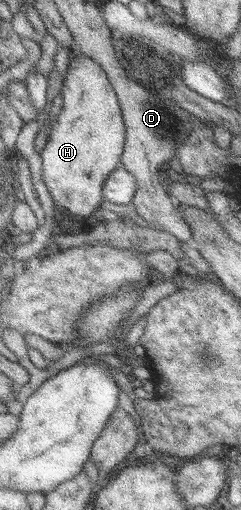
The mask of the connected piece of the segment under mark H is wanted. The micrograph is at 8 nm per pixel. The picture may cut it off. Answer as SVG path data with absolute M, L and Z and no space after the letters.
M72 53L68 56L68 71L64 75L60 94L62 95L61 109L55 111L56 120L51 124L46 136L46 144L39 155L41 179L53 203L58 206L61 216L78 222L96 211L96 207L100 204L104 179L120 166L119 158L122 153L125 128L115 92L111 90L106 74L90 59Z

